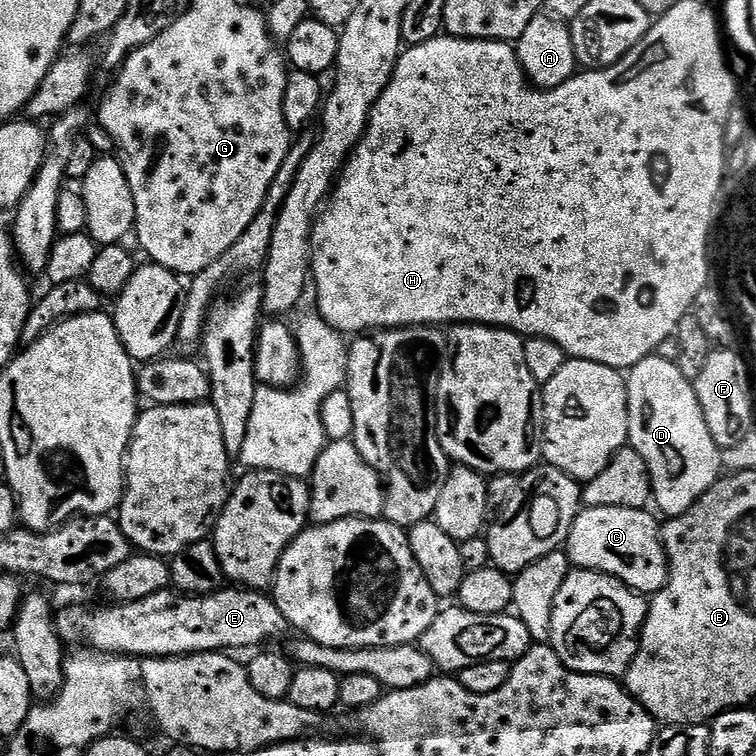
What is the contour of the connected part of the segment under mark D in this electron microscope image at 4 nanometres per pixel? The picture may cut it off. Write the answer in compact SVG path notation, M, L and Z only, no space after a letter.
M660 354L647 356L638 362L627 373L628 386L628 444L642 458L646 458L646 466L652 475L652 495L655 507L665 512L665 517L680 516L702 494L713 488L722 475L722 450L714 442L710 430L706 426L706 418L702 414L702 406L696 397L693 381L687 380L682 370L676 365L675 359L663 360Z

